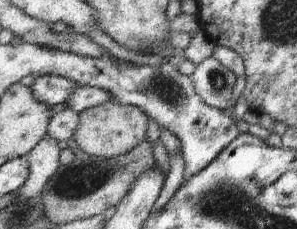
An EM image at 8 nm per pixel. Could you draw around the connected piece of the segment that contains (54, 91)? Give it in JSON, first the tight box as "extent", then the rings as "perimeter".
{"extent":[29,75,84,106],"perimeter":[[[45,75],[34,80],[29,87],[38,102],[44,102],[48,106],[56,106],[66,103],[66,100],[74,94],[74,90],[84,88],[82,84],[76,84],[68,78],[61,78],[55,75]]]}

